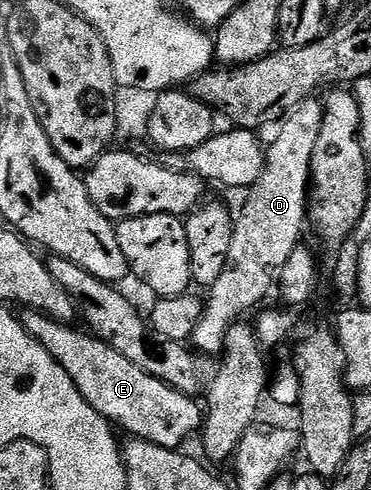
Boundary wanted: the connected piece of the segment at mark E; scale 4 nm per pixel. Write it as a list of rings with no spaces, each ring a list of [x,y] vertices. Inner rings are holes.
[[[23,310],[20,318],[34,342],[44,345],[44,349],[52,353],[52,357],[64,369],[64,373],[72,377],[72,385],[76,385],[80,397],[84,397],[84,401],[88,401],[88,405],[92,405],[92,409],[104,416],[115,428],[123,427],[128,433],[127,436],[143,439],[152,445],[178,449],[194,430],[195,434],[203,426],[204,411],[197,398],[180,393],[172,385],[144,373],[140,365],[132,365],[132,361],[128,361],[128,357],[124,357],[124,353],[120,353],[107,340],[98,338],[86,329],[77,331],[77,326],[50,319],[46,315],[41,315],[39,311]]]

